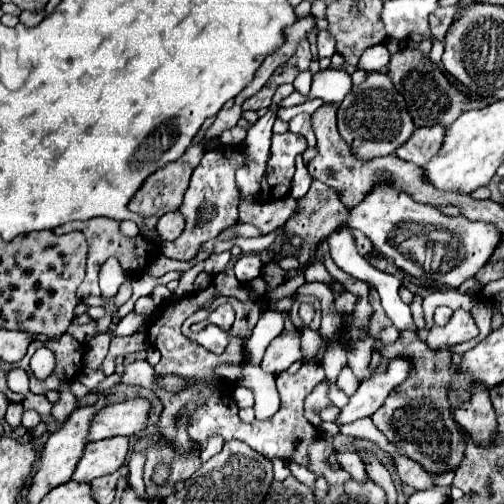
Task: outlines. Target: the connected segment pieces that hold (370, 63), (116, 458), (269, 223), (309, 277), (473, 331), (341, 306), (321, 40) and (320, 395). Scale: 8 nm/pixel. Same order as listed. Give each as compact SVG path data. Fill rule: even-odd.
M374 46L362 54L358 68L366 70L366 72L378 72L388 64L388 58L390 58L390 52L386 50L386 46Z
M106 438L98 442L90 442L84 450L82 460L76 466L72 480L78 482L92 482L102 474L110 474L124 464L128 454L128 438Z
M282 198L280 202L266 202L266 204L248 204L242 202L238 206L238 222L254 224L262 234L270 234L272 230L280 228L290 214L294 214L296 200Z
M322 263L311 265L305 272L306 282L324 282L329 284L331 276Z
M458 308L458 310L454 310L448 324L434 326L434 328L428 330L426 344L432 350L440 350L440 348L448 348L448 346L458 344L458 342L472 340L476 336L478 336L478 326L472 318L472 312L464 310L464 308Z
M342 292L336 296L334 300L334 308L338 314L344 314L344 312L354 312L354 306L358 302L358 296L352 294L352 292Z
M326 30L318 32L318 56L332 56L334 50L334 38Z
M322 380L322 384L318 384L314 388L314 394L312 396L306 396L306 418L320 428L322 424L322 418L318 412L322 412L324 408L330 408L334 406L332 400L328 398L328 380Z

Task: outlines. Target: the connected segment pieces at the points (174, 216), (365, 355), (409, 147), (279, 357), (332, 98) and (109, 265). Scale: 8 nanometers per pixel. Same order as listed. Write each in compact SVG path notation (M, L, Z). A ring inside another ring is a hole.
M168 212L164 214L160 220L158 220L158 226L156 226L158 234L164 238L164 240L174 240L182 234L184 230L184 218L180 212Z
M366 336L362 340L356 340L350 348L348 348L348 366L352 368L352 372L356 374L356 378L366 380L370 378L368 372L368 364L370 364L370 356L372 356L372 346L374 346L374 336Z
M422 126L416 128L414 134L410 136L410 140L400 146L396 150L398 158L406 160L406 162L414 162L418 166L426 166L426 162L430 162L430 158L434 158L438 154L438 150L442 148L446 138L446 128L444 126Z
M280 334L266 348L266 354L262 360L262 370L276 376L296 360L302 360L300 334Z
M328 68L328 70L320 70L318 74L314 74L312 90L308 96L322 98L324 102L340 104L344 96L350 92L350 88L352 88L352 80L346 70Z
M110 258L104 262L104 266L100 268L100 288L102 288L102 298L114 296L118 292L118 288L126 282L132 280L132 274L126 274L124 268L118 264L116 258Z

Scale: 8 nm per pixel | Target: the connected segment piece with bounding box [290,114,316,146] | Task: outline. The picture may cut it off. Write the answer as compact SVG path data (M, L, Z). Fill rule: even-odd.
M298 114L298 116L294 116L290 120L290 130L296 134L302 134L308 140L308 146L316 144L314 132L312 132L312 126L310 126L310 114Z

